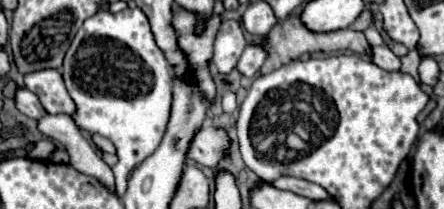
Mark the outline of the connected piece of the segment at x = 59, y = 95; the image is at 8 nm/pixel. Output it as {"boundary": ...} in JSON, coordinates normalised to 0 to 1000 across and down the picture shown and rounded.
{"boundary":[[[95,330],[77,349],[59,349],[54,397],[59,397],[59,426],[86,455],[86,474],[95,483],[108,541],[144,531],[149,550],[162,550],[162,474],[149,435],[140,349],[131,330]]]}

